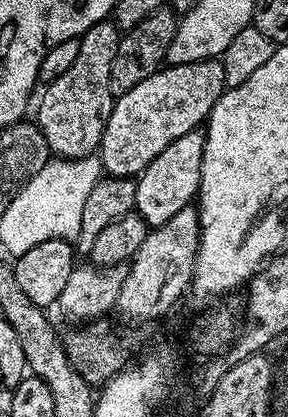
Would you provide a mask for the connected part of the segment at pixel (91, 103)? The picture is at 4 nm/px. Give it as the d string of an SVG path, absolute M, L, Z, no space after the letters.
M104 21L93 25L79 36L77 58L73 60L73 65L69 65L68 71L61 73L61 77L42 88L37 126L41 129L52 156L80 159L83 155L96 154L98 145L103 140L109 113L116 101L116 96L109 89L109 81L120 38L121 32L114 22Z

